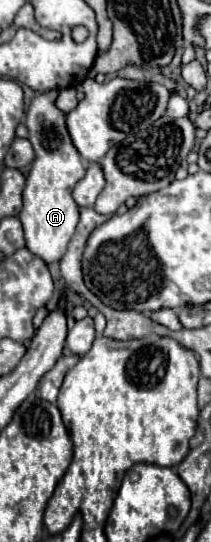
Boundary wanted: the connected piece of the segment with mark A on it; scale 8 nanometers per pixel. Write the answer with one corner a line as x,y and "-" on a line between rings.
50,91
34,97
26,111
26,127
30,131
28,139
36,151
36,159
26,177
24,207
18,215
24,227
26,247
44,263
56,263
66,253
78,225
78,205
72,199
72,189
86,173
84,163
66,131
66,117
54,107
56,95
58,91

